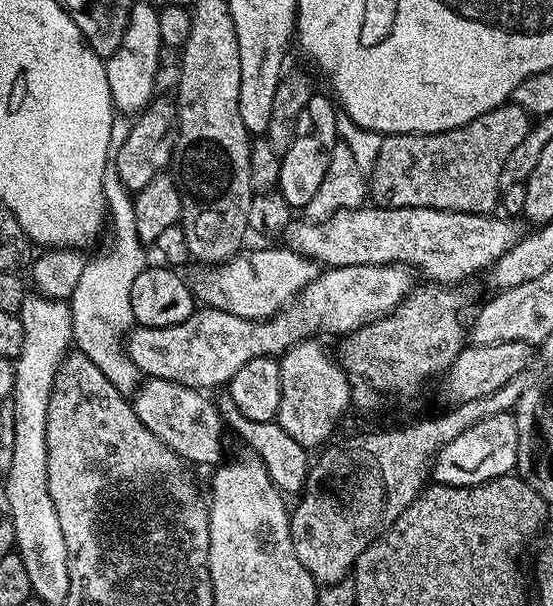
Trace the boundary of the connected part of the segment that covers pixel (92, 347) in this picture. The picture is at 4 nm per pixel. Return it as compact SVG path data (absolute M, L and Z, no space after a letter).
M113 172L103 177L103 195L107 201L109 215L109 234L107 250L103 250L94 259L88 261L85 272L81 272L81 281L73 288L73 296L69 299L73 316L72 339L80 351L103 367L105 376L123 394L134 395L139 388L141 375L133 360L127 355L121 339L132 329L135 317L131 293L133 280L137 280L140 272L149 265L145 244L137 236L137 216L132 191L121 184L121 180Z

